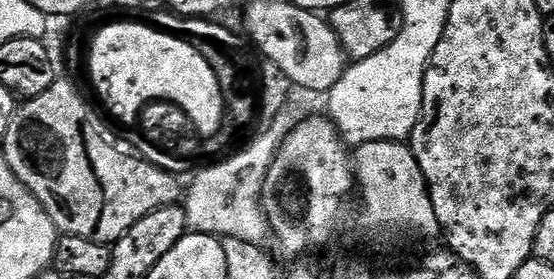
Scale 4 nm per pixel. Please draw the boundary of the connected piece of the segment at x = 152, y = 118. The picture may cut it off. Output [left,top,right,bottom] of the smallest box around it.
[138,97,222,175]

